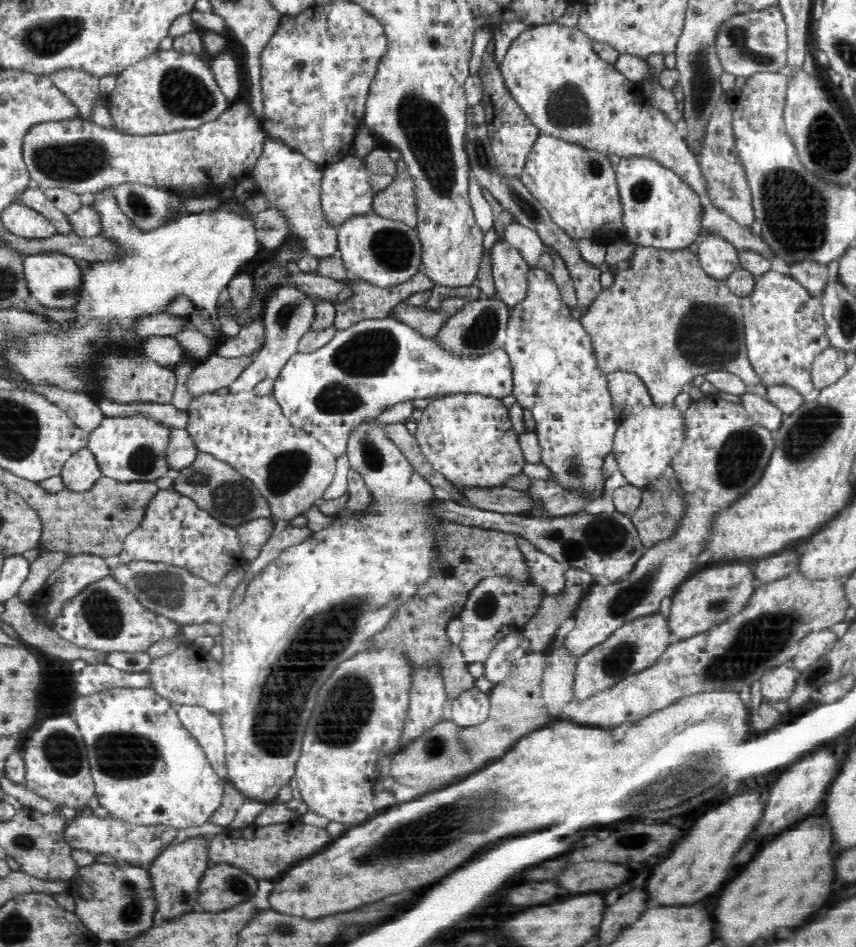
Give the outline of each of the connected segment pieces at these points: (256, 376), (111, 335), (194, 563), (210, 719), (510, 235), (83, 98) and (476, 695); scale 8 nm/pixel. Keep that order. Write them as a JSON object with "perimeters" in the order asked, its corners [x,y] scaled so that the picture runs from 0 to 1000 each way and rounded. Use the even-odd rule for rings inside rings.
{"perimeters":[[[[325,304],[314,312],[310,320],[310,329],[306,334],[308,339],[308,360],[301,370],[301,376],[297,378],[294,386],[287,386],[285,393],[265,408],[266,414],[280,416],[280,414],[292,414],[306,399],[322,401],[327,397],[336,380],[348,372],[350,357],[355,355],[367,341],[369,335],[369,324],[364,314],[346,304]]],[[[124,199],[119,210],[110,209],[107,216],[119,229],[119,246],[131,252],[143,265],[147,266],[145,272],[138,275],[119,275],[119,277],[104,277],[104,283],[96,285],[96,303],[90,324],[82,325],[91,331],[89,344],[77,344],[68,355],[54,353],[54,355],[35,355],[33,357],[33,370],[20,372],[15,367],[5,367],[5,381],[12,390],[21,392],[21,396],[36,409],[43,405],[58,405],[82,411],[89,414],[99,414],[106,408],[104,397],[104,382],[109,376],[127,363],[146,364],[157,363],[165,370],[166,357],[162,357],[155,348],[155,342],[166,333],[179,333],[192,329],[192,326],[208,312],[215,310],[229,323],[229,325],[242,327],[250,334],[251,321],[255,310],[266,302],[266,299],[282,287],[289,279],[299,276],[304,268],[304,254],[297,243],[297,234],[292,226],[273,226],[264,220],[241,221],[232,225],[216,227],[196,235],[182,244],[167,245],[157,241],[143,226],[132,204]]],[[[186,517],[178,528],[160,560],[145,570],[140,585],[132,587],[133,596],[150,597],[155,591],[168,595],[196,596],[220,602],[243,616],[255,616],[266,604],[287,596],[282,585],[282,574],[276,558],[259,553],[220,524],[206,518]]],[[[210,744],[206,749],[213,766],[236,787],[250,814],[264,820],[264,785],[259,773],[259,757],[231,746]]],[[[607,235],[591,239],[588,253],[602,262],[620,282],[627,281],[629,273],[638,266],[636,254],[629,247]]],[[[86,72],[60,76],[57,81],[61,83],[62,91],[75,97],[91,113],[91,122],[105,127],[110,107],[119,101],[116,82]]],[[[556,725],[543,729],[522,744],[522,757],[535,768],[561,765],[569,759],[571,752],[570,732],[562,731]]]]}

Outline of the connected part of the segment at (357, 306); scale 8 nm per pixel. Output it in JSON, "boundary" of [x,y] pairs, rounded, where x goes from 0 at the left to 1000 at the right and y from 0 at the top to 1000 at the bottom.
{"boundary":[[[489,286],[478,298],[467,300],[465,303],[444,304],[418,294],[404,294],[401,298],[404,299],[407,303],[411,303],[411,313],[409,313],[407,317],[400,317],[400,319],[388,319],[390,324],[393,324],[393,336],[390,336],[389,343],[397,348],[412,345],[414,342],[418,342],[418,340],[423,338],[458,334],[458,326],[465,320],[470,319],[470,317],[479,315],[481,310],[486,310],[486,308],[495,308],[496,306],[498,319],[500,319],[505,313],[505,307],[501,303],[502,299],[493,286]]]}

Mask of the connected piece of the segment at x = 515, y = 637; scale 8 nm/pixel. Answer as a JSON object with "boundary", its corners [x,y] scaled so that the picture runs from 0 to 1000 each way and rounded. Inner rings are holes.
{"boundary":[[[596,668],[584,676],[570,695],[565,697],[565,714],[575,721],[583,721],[589,718],[597,709],[598,701],[603,696],[602,687],[613,672],[607,668]]]}

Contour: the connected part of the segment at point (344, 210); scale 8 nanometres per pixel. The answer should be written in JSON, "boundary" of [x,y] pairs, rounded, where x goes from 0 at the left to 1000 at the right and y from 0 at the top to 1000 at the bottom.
{"boundary":[[[407,164],[377,177],[375,222],[386,241],[393,243],[411,228],[423,228],[435,224],[438,202],[432,196],[433,186],[435,184],[426,176],[426,170],[414,164]]]}

